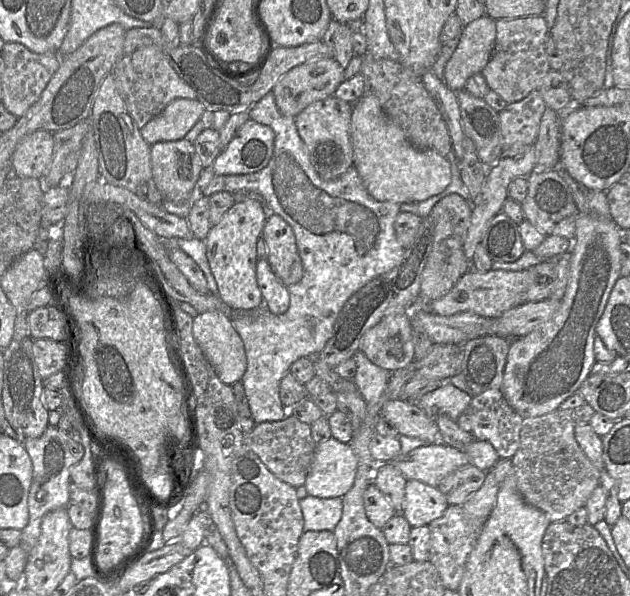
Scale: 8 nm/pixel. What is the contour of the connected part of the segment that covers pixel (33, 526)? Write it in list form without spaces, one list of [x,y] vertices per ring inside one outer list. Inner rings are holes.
[[[48,425],[42,436],[26,438],[24,443],[33,467],[32,480],[28,495],[29,521],[21,530],[21,545],[29,552],[37,543],[41,533],[41,522],[44,515],[50,511],[67,508],[69,500],[69,483],[71,453],[68,449],[65,436],[56,426]]]

